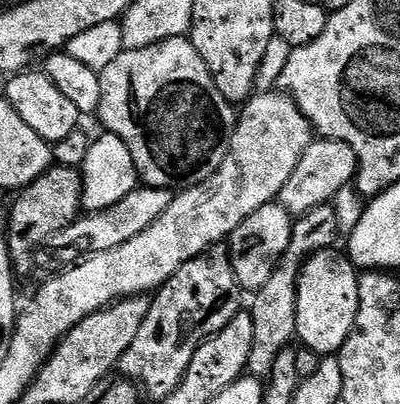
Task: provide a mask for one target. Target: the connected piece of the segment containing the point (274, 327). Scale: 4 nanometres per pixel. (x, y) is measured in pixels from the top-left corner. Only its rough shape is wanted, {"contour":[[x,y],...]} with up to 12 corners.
{"contour":[[323,204],[292,225],[257,293],[249,375],[266,378],[297,328],[297,282],[341,235]]}

